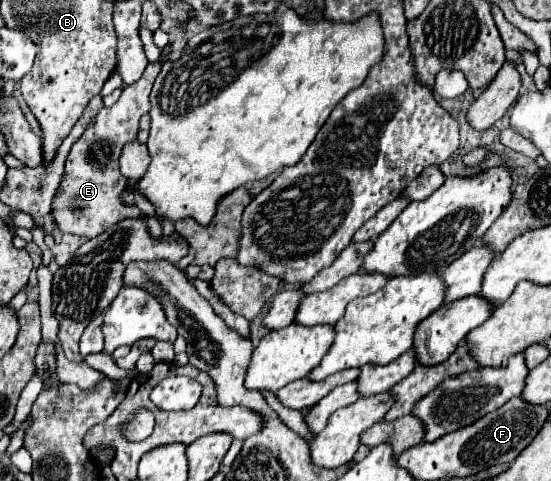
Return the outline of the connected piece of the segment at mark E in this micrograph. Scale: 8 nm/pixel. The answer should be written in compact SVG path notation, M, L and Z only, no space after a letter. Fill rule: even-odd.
M172 42L162 48L162 56L158 62L148 62L142 78L134 82L132 86L124 86L122 96L112 108L102 108L94 122L86 128L86 132L74 142L68 158L62 182L58 186L56 198L52 202L52 216L62 232L76 234L82 238L94 238L102 232L106 232L110 226L114 226L120 220L138 218L143 215L136 206L124 206L120 200L120 194L126 188L126 178L118 170L118 156L122 152L122 144L126 140L134 140L138 134L138 122L142 114L148 114L150 110L150 90L160 74L162 60L172 50Z

